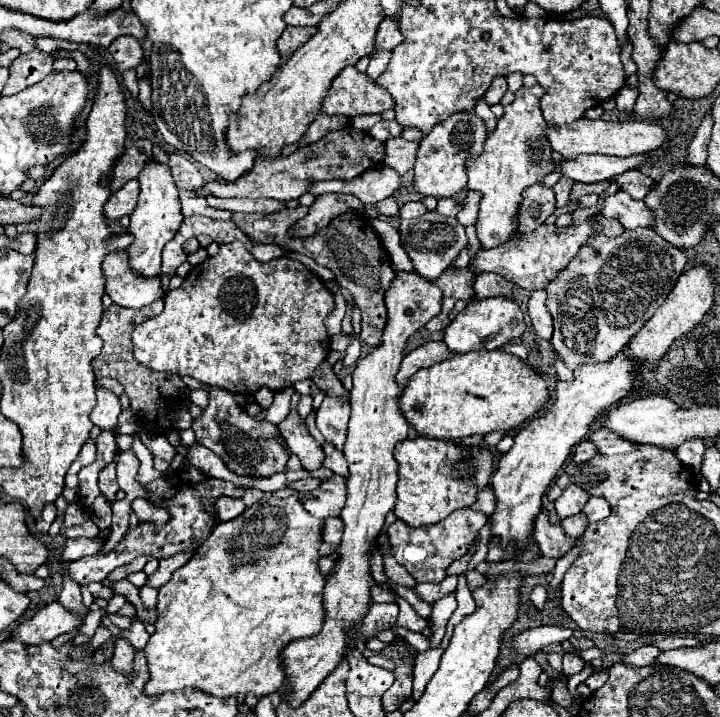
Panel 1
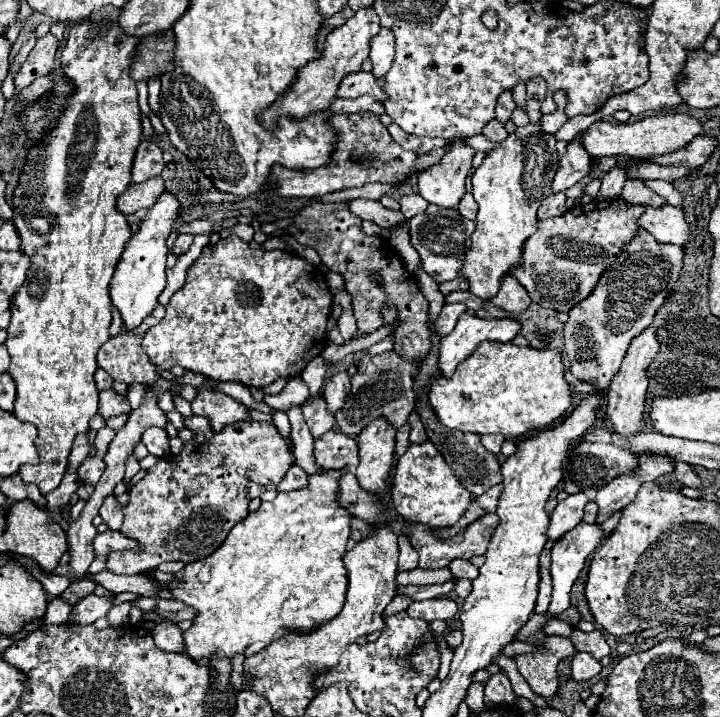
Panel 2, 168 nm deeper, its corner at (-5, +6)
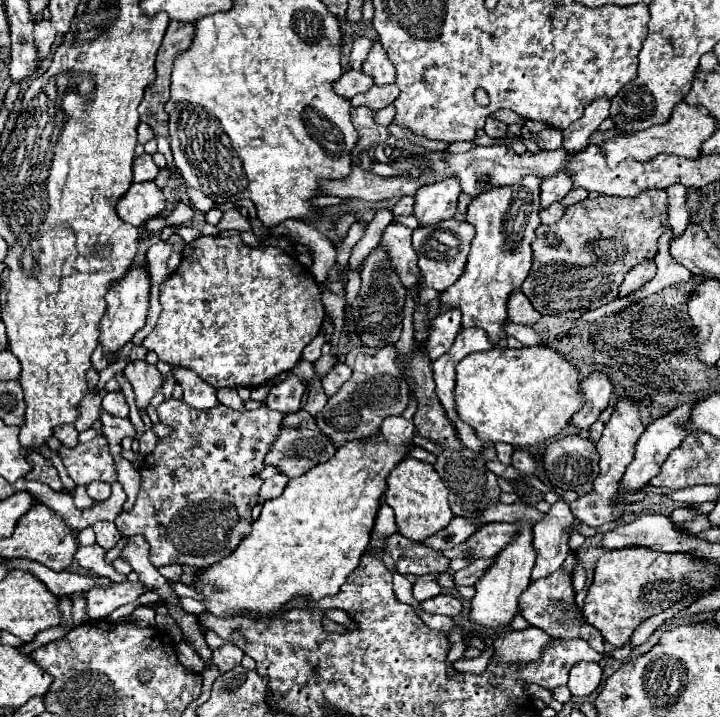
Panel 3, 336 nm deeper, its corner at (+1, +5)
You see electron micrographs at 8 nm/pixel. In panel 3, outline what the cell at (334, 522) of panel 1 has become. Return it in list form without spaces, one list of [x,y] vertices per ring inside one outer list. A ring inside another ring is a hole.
[[[400,533],[384,537],[384,551],[396,561],[396,569],[406,575],[428,575],[428,573],[446,573],[450,569],[450,559],[440,551],[432,551],[420,543],[414,543]]]

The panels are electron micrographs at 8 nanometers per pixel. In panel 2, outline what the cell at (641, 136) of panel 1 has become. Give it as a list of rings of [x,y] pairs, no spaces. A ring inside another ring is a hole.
[[[668,114],[668,116],[650,116],[640,122],[596,122],[592,124],[584,134],[582,134],[582,144],[590,152],[592,158],[600,156],[632,156],[632,158],[648,158],[648,156],[658,156],[658,154],[668,154],[684,148],[690,144],[698,134],[702,132],[702,124],[698,118],[688,116],[688,114]]]

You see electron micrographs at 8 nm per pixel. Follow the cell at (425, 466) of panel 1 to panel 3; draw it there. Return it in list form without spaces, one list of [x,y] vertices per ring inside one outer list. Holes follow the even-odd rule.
[[[414,457],[402,459],[396,469],[388,477],[386,489],[386,503],[396,513],[398,533],[412,541],[422,541],[422,537],[430,537],[444,529],[448,521],[454,517],[448,505],[448,487],[440,481],[440,475],[430,463],[422,463]]]

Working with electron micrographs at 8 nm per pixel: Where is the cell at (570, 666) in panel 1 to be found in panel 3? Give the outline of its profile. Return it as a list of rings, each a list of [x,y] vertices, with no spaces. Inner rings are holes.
[[[576,663],[570,671],[570,681],[568,681],[568,689],[572,695],[576,697],[584,697],[590,695],[598,683],[602,679],[602,669],[598,663]]]

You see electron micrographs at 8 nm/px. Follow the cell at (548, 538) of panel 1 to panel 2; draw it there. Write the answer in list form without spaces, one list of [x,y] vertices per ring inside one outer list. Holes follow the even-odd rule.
[[[580,522],[570,534],[566,534],[562,540],[558,540],[550,554],[552,554],[552,566],[550,566],[550,574],[552,574],[552,582],[554,582],[554,592],[552,592],[552,602],[548,612],[554,616],[560,616],[566,608],[570,608],[570,588],[576,582],[578,574],[584,568],[584,562],[590,558],[590,554],[602,544],[602,540],[606,538],[606,532],[598,526],[598,524],[586,524]]]

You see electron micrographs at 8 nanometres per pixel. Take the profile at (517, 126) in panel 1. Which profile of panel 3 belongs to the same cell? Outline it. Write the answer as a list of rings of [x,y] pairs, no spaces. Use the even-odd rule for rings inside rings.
[[[526,175],[516,185],[504,185],[504,187],[486,185],[486,189],[482,189],[482,193],[472,197],[468,211],[466,211],[466,221],[474,225],[476,237],[472,241],[464,273],[460,275],[460,279],[454,285],[450,285],[440,295],[440,299],[444,303],[444,311],[450,307],[458,307],[462,311],[462,327],[484,329],[494,345],[498,345],[506,337],[504,329],[502,329],[502,325],[506,321],[506,299],[512,291],[520,289],[520,285],[524,283],[524,279],[528,277],[528,271],[532,267],[530,243],[536,237],[536,227],[540,225],[538,211],[540,211],[540,177],[536,177],[536,175]]]

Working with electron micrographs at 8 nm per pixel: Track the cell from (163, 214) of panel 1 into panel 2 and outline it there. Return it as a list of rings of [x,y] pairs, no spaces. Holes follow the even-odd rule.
[[[164,192],[158,198],[158,202],[148,210],[144,222],[140,224],[140,230],[130,238],[116,266],[116,272],[110,282],[110,298],[112,304],[118,308],[118,312],[122,314],[122,322],[126,330],[136,328],[158,306],[158,294],[166,286],[166,272],[164,272],[166,254],[168,254],[166,238],[176,224],[178,204],[180,202],[170,192]]]

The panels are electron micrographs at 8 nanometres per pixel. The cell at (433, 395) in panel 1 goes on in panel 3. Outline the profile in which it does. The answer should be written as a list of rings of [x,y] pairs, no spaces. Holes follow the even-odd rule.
[[[496,345],[492,347],[490,351],[482,351],[482,353],[470,353],[468,357],[464,357],[458,367],[456,367],[456,389],[454,389],[454,403],[456,403],[456,413],[458,413],[458,419],[468,423],[474,431],[476,431],[476,437],[482,439],[484,443],[508,443],[512,447],[530,447],[530,445],[538,445],[538,443],[544,443],[546,439],[558,435],[570,421],[570,417],[580,409],[582,401],[580,401],[580,395],[578,395],[578,383],[580,383],[580,375],[576,371],[574,365],[570,365],[562,355],[558,355],[554,349],[550,347],[544,347],[544,345],[534,345],[534,347],[522,347],[522,349],[508,349],[504,345]]]

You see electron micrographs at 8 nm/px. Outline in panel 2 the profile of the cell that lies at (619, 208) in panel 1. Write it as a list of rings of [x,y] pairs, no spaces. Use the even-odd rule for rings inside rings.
[[[646,206],[646,214],[640,216],[638,224],[662,244],[676,244],[684,248],[694,240],[684,212],[674,206],[664,206],[660,210]]]

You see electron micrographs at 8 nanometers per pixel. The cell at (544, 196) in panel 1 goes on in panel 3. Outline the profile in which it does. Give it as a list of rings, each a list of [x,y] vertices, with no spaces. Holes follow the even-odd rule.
[[[552,203],[548,209],[540,211],[540,219],[542,219],[542,223],[550,225],[550,223],[556,223],[562,217],[562,213],[564,213],[564,205],[562,203]]]

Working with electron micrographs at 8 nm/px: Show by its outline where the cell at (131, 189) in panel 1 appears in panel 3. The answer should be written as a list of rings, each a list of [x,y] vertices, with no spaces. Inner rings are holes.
[[[154,181],[132,183],[130,189],[118,199],[118,217],[134,227],[144,225],[166,207],[166,199]]]

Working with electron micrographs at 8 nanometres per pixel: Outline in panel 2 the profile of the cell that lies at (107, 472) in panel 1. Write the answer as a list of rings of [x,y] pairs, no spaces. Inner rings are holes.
[[[108,496],[100,508],[100,516],[104,520],[104,524],[110,528],[110,530],[120,530],[122,526],[122,520],[124,520],[124,514],[122,514],[122,506],[116,502],[114,496]]]

